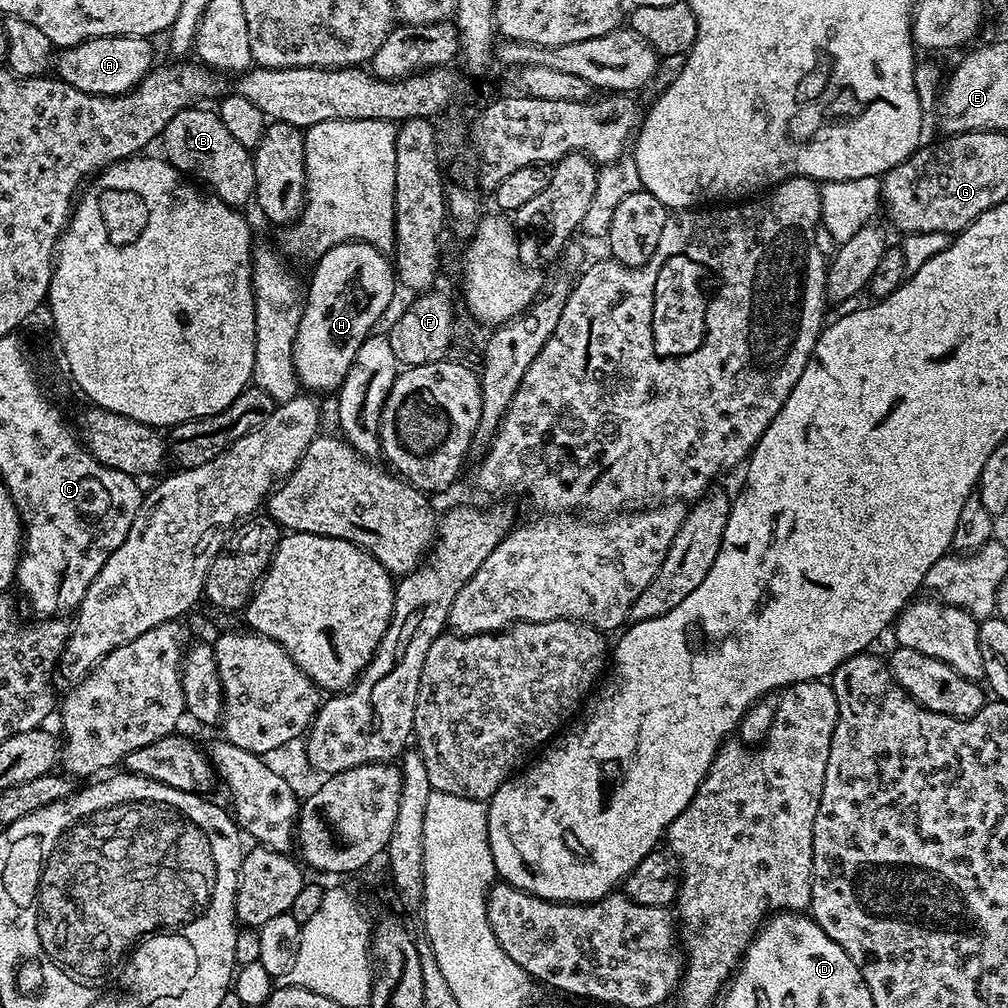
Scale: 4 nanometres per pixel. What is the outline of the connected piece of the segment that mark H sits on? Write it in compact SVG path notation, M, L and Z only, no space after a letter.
M352 241L350 243L340 243L338 246L331 247L319 260L315 261L313 265L313 272L310 278L310 284L306 286L305 304L303 308L302 318L299 320L298 333L295 335L294 340L294 366L296 376L299 378L301 385L313 393L320 394L322 392L337 391L342 382L345 380L346 374L350 370L350 366L353 365L354 357L358 354L358 349L362 346L362 342L373 333L373 328L378 320L383 316L388 306L391 304L394 298L394 292L398 290L398 284L395 279L395 267L391 262L391 259L374 246L370 246L369 243L358 243Z

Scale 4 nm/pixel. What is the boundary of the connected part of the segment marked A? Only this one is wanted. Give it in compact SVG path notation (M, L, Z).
M99 36L78 46L59 49L54 72L70 86L95 96L121 96L136 87L154 67L153 41L146 36Z

